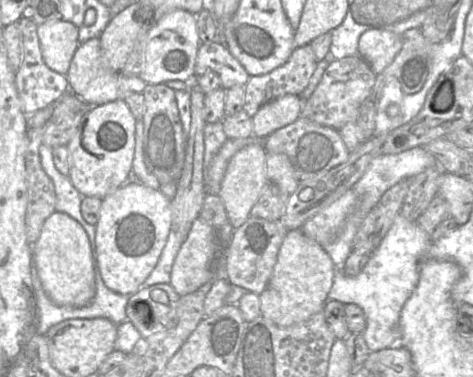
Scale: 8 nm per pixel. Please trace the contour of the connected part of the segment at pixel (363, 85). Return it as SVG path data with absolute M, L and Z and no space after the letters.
M359 56L333 59L326 67L310 98L304 101L301 116L337 130L347 123L355 122L359 107L370 96L376 77L368 63Z

